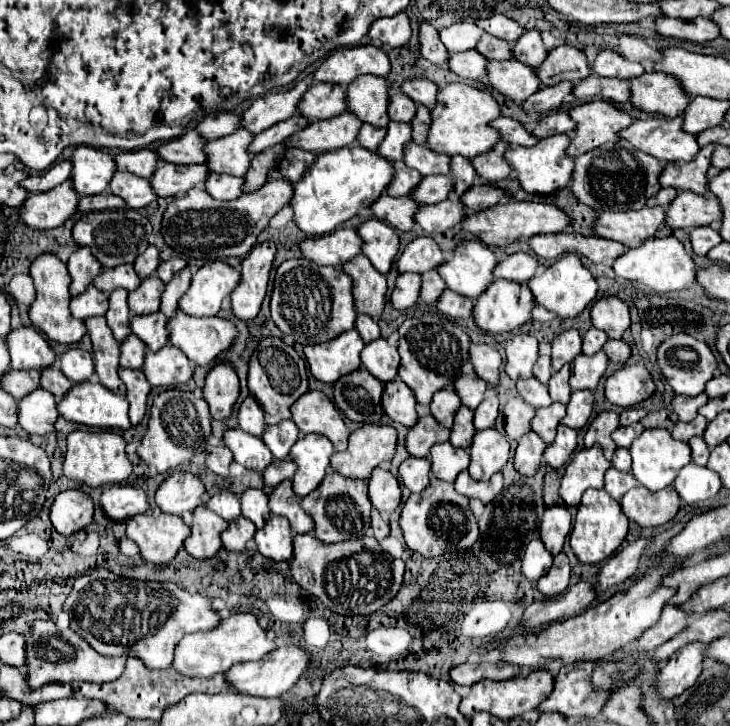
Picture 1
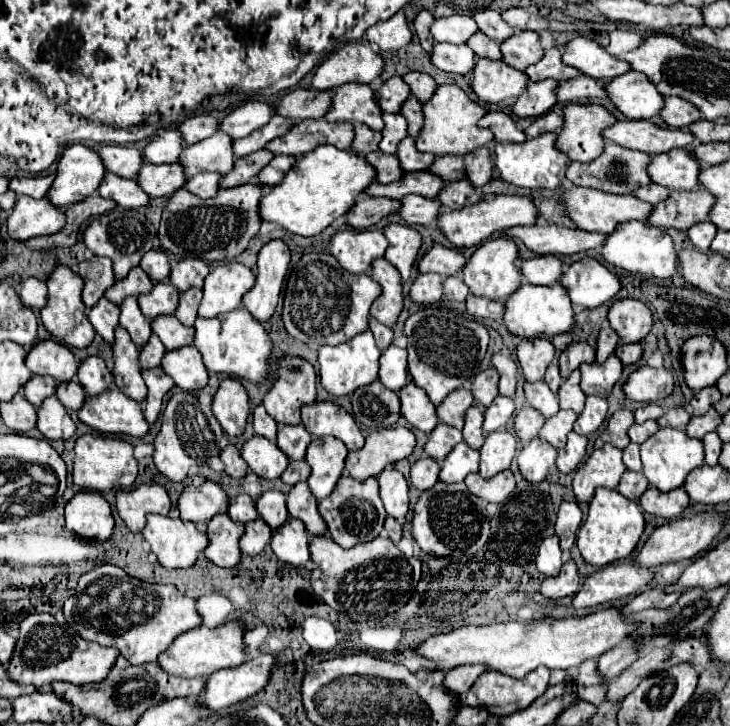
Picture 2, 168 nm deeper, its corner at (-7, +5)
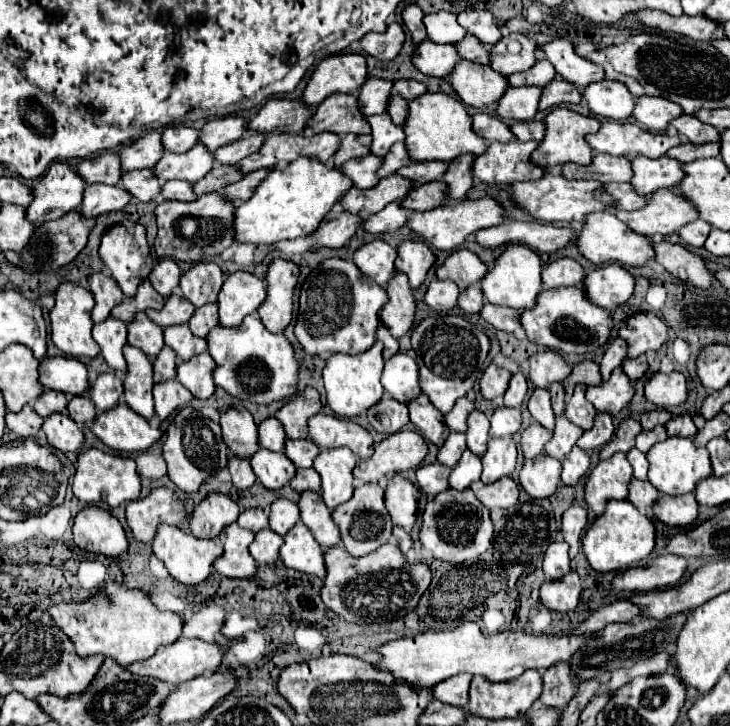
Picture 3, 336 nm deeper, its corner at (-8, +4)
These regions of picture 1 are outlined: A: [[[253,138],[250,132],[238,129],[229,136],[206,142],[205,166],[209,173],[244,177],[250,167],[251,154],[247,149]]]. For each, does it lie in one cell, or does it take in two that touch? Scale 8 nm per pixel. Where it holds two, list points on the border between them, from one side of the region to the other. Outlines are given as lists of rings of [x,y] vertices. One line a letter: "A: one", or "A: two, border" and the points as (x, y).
A: one

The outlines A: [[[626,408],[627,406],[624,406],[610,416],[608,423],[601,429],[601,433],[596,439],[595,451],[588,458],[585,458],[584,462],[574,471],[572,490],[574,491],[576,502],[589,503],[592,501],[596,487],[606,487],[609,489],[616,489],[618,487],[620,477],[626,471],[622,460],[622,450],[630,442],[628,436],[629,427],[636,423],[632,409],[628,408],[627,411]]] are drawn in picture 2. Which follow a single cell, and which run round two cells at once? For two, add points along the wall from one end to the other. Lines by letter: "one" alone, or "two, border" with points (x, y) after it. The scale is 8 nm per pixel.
A: two, border (596, 447), (608, 441), (621, 450)

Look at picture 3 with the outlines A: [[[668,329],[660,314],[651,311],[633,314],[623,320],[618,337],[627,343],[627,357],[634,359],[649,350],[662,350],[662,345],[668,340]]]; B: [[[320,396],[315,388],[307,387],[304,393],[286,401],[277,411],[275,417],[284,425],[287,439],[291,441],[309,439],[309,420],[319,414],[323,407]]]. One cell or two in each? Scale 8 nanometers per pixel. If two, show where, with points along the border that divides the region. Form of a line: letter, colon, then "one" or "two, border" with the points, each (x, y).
A: one
B: one

